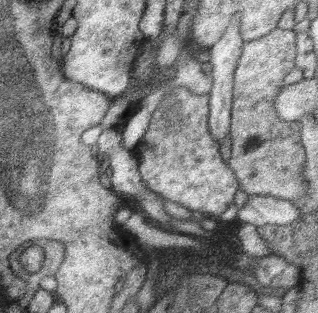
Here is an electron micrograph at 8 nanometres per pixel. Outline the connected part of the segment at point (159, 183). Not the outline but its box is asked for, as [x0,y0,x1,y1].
[133,88,241,218]

